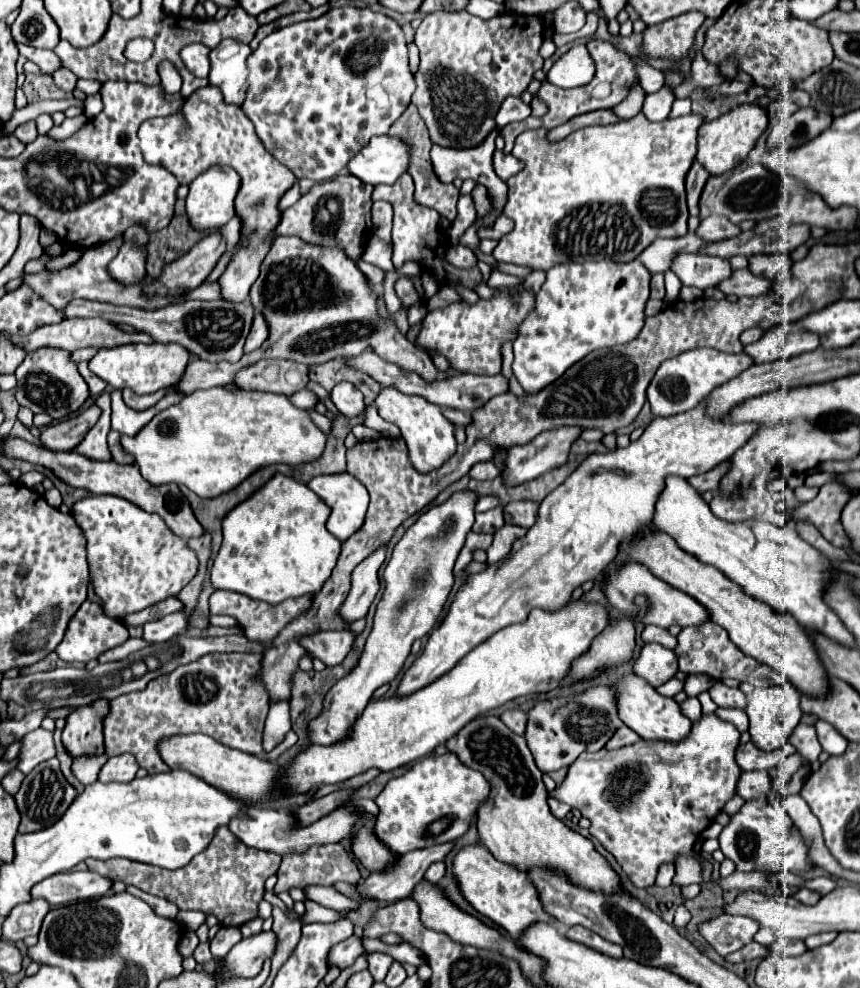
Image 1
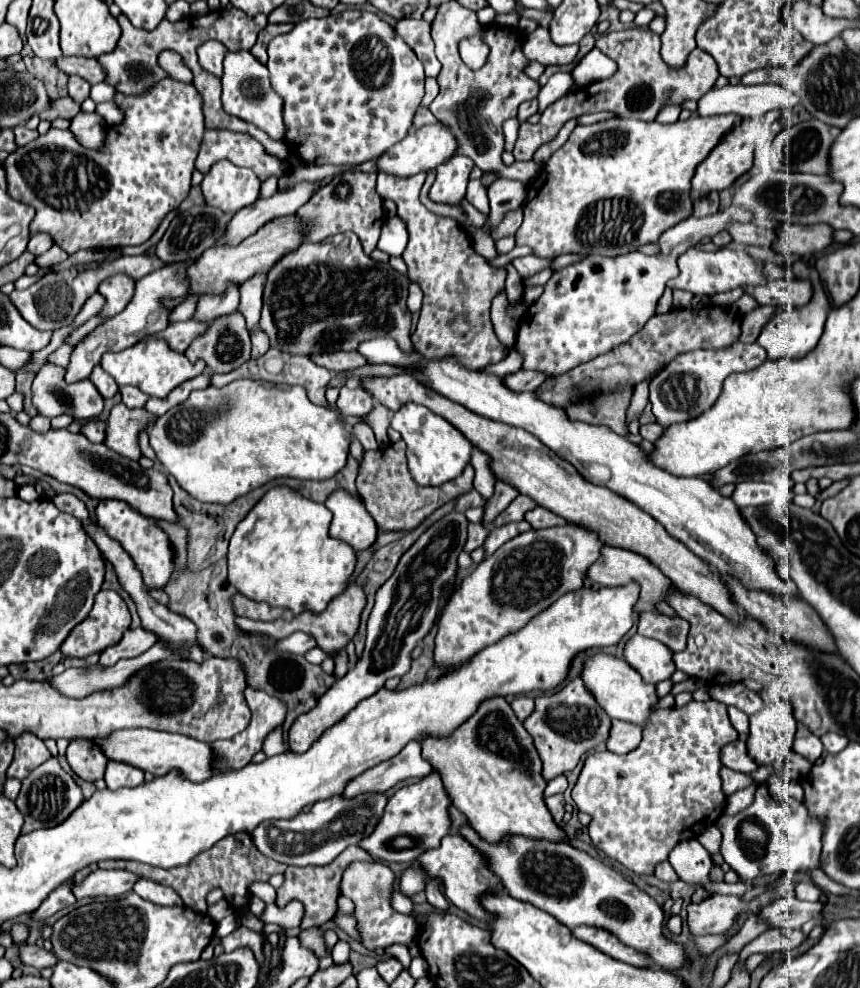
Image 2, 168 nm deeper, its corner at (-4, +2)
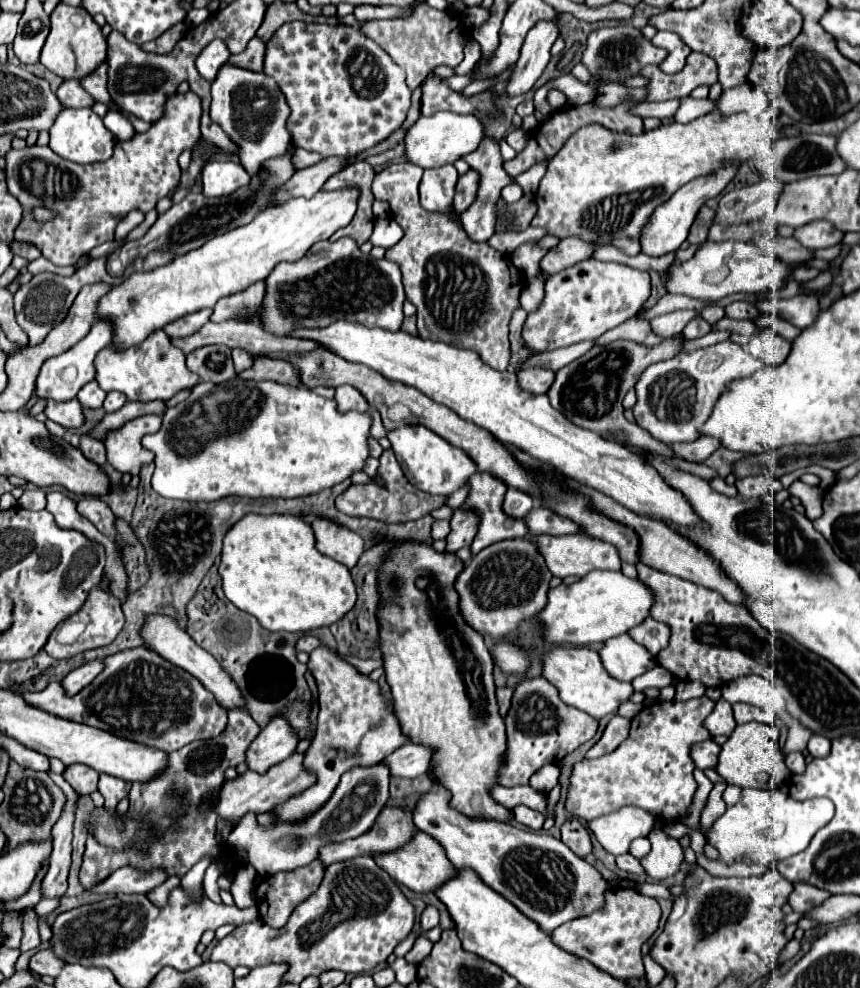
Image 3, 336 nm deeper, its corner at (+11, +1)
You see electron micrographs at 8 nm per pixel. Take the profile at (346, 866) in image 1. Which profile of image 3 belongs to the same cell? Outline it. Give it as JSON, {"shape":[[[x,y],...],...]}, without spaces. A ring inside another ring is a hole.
{"shape":[[[314,861],[312,865],[294,869],[294,871],[286,871],[286,873],[276,873],[272,877],[266,877],[258,887],[256,887],[256,903],[258,903],[258,913],[260,919],[270,925],[270,927],[284,927],[290,913],[294,911],[296,905],[300,905],[302,901],[306,901],[320,885],[324,875],[324,865],[320,861]]]}

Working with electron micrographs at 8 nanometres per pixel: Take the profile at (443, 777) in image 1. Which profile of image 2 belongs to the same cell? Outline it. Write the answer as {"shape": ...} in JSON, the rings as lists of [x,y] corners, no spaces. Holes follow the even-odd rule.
{"shape":[[[431,770],[431,774],[427,774],[419,782],[403,786],[389,798],[381,822],[377,824],[371,836],[359,842],[359,846],[365,848],[375,860],[381,858],[387,862],[415,862],[423,852],[437,848],[441,838],[449,834],[451,830],[449,808],[451,796],[443,786],[443,778],[439,772]],[[403,838],[411,838],[411,844],[405,844]]]}

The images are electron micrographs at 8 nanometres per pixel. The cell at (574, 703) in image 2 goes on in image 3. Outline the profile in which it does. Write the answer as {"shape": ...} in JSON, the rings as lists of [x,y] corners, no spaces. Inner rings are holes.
{"shape":[[[524,677],[518,681],[512,697],[512,705],[508,715],[504,717],[506,723],[506,753],[504,765],[498,771],[498,785],[514,787],[514,785],[528,785],[528,779],[544,765],[558,763],[568,753],[590,741],[598,731],[598,719],[588,717],[588,713],[568,707],[560,701],[554,685],[548,685],[542,677],[530,679]]]}

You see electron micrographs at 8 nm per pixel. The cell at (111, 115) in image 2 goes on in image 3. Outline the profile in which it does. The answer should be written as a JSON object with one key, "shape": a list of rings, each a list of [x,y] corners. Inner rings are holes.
{"shape":[[[110,111],[106,117],[104,117],[104,125],[120,139],[120,141],[130,141],[134,137],[134,127],[132,123],[122,115],[122,113],[114,113]]]}

